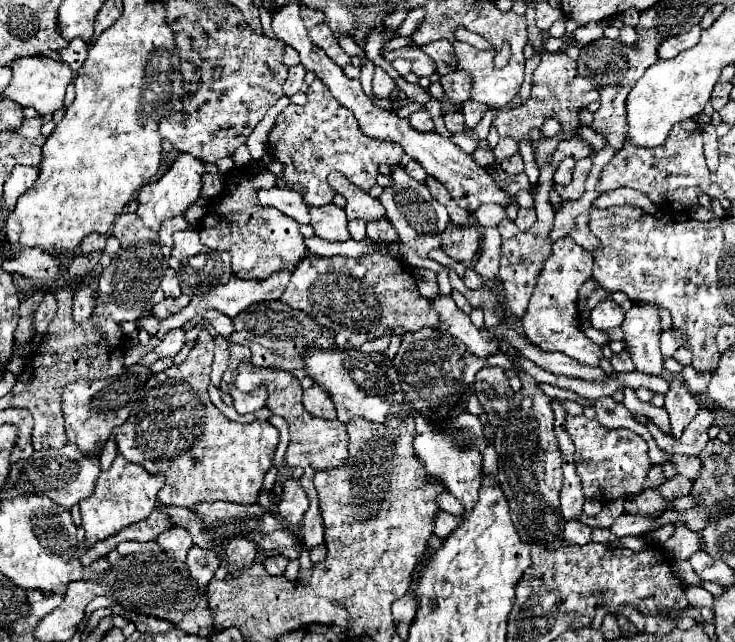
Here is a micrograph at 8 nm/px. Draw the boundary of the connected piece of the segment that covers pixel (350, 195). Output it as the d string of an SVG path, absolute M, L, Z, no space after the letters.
M332 172L328 176L328 182L330 186L342 194L346 198L346 214L348 214L348 220L354 220L354 218L362 218L366 222L370 220L380 220L384 218L384 206L380 204L380 200L372 198L368 192L364 192L362 188L354 186L350 180L346 180L340 172Z

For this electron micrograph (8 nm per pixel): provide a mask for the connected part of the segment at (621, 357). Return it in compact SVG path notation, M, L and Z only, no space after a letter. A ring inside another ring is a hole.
M622 350L620 354L614 354L610 362L616 372L632 372L634 370L634 362L630 360L630 354L626 350Z

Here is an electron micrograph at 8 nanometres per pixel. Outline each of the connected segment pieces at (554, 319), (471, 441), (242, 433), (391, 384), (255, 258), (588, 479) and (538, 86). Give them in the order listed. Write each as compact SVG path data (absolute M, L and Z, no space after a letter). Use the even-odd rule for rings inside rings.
M556 240L550 258L544 262L538 284L530 298L528 312L522 320L524 334L532 344L546 348L546 352L562 352L580 364L600 364L602 360L602 348L586 338L578 312L578 290L592 276L592 262L592 254L578 246L574 240Z
M470 412L460 414L458 418L450 420L444 428L436 428L426 418L416 418L416 438L414 438L414 450L416 456L424 462L424 468L430 476L440 478L444 486L454 494L460 504L470 512L474 504L478 502L478 490L482 486L482 454L486 448L482 424L478 416L472 416Z
M202 330L198 336L198 346L190 350L188 358L172 366L160 374L154 374L146 388L138 394L130 418L114 428L112 436L118 444L118 452L140 466L144 466L150 474L164 474L166 486L160 490L158 500L164 506L194 506L200 502L238 502L238 504L254 504L258 494L262 492L262 482L266 472L272 466L272 458L280 440L280 432L268 420L254 420L250 424L238 424L228 420L208 396L210 372L214 358L214 338L208 330Z
M308 348L302 354L302 368L306 370L306 376L314 380L316 386L324 388L330 398L334 400L338 408L338 420L348 422L354 416L362 416L372 422L382 422L388 414L398 414L404 406L404 392L400 390L398 374L392 366L392 360L384 358L382 354L364 354L362 350L314 350Z
M264 168L262 172L248 172L242 176L234 176L234 180L228 180L228 196L220 200L208 202L208 212L200 220L200 240L204 246L212 250L226 250L232 256L232 272L240 278L256 278L256 280L266 280L272 272L278 272L286 266L296 266L302 256L306 254L304 246L304 236L298 230L298 222L290 220L276 208L262 208L256 200L256 190L258 188L272 188L276 184L274 174Z
M568 416L566 430L572 436L572 442L576 446L574 460L576 460L576 470L582 480L586 498L612 502L642 492L642 484L652 462L648 458L648 444L636 432L624 428L610 430L604 428L598 420L594 424L586 416Z
M542 52L542 58L540 58L540 64L538 68L534 70L532 74L532 92L530 92L530 98L516 110L510 110L510 112L500 112L492 124L494 128L498 130L498 136L500 138L512 138L516 142L530 142L532 150L534 150L534 158L536 158L536 164L538 166L544 166L548 164L548 160L552 158L555 149L562 140L570 138L570 132L574 132L574 128L578 126L578 112L582 108L586 108L590 102L598 100L598 90L592 86L592 82L584 76L580 76L576 72L576 60L568 58L564 52L556 52L556 54L548 54L548 52ZM546 118L554 118L558 120L563 128L563 133L553 138L546 138L543 136L542 124ZM532 130L540 131L539 141L533 142L530 132Z

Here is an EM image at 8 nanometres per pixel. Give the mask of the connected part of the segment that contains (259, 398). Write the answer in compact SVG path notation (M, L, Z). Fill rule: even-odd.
M232 386L232 400L234 400L234 408L238 414L248 414L248 412L256 412L264 408L266 398L268 398L266 388L254 388L250 392L240 392Z

